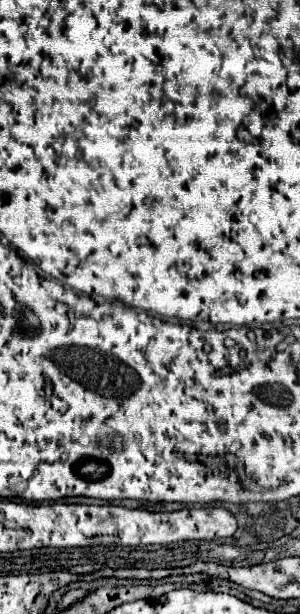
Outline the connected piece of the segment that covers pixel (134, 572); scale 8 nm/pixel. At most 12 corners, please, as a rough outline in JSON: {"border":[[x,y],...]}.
{"border":[[103,568],[115,570],[115,578],[155,578],[145,568]]}

